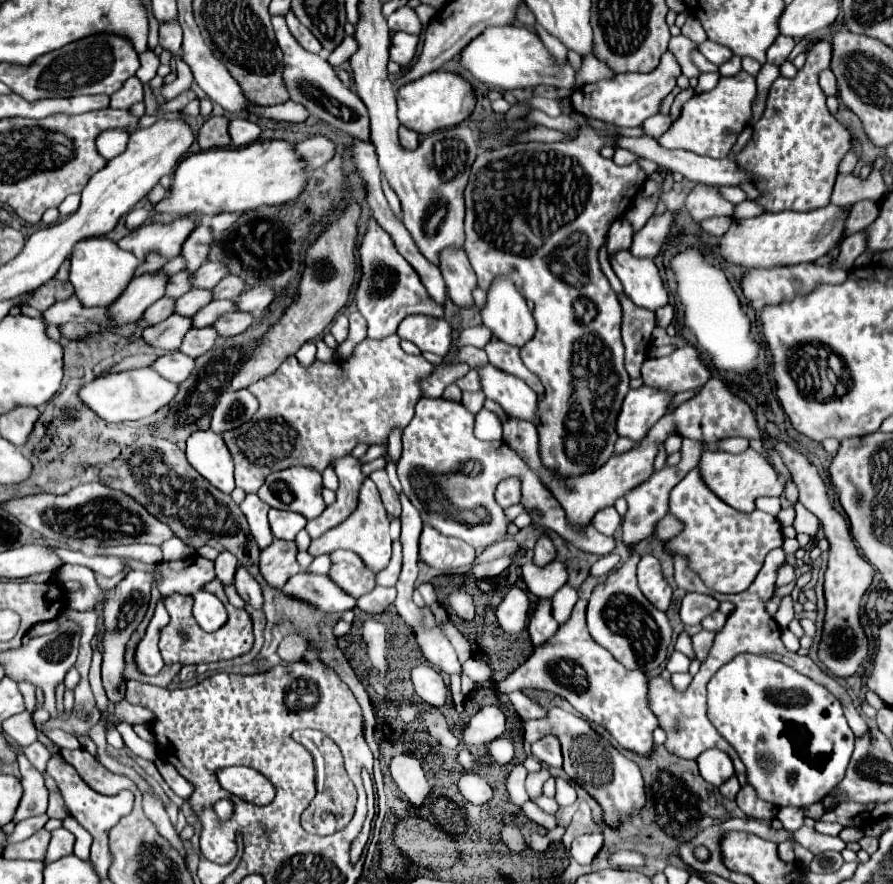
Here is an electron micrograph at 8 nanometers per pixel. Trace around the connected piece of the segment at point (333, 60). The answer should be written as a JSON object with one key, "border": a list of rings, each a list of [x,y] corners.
{"border":[[[344,37],[344,41],[328,55],[328,63],[332,67],[340,67],[350,59],[350,55],[356,51],[356,39],[354,37]]]}

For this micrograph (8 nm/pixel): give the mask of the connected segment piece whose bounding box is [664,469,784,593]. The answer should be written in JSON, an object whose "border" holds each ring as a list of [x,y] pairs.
{"border":[[[692,469],[670,493],[668,501],[668,513],[674,515],[678,521],[684,523],[684,529],[678,533],[678,537],[672,537],[664,543],[664,551],[668,555],[682,555],[688,561],[688,567],[700,575],[700,579],[706,583],[706,587],[718,591],[718,593],[740,593],[744,591],[758,575],[758,571],[764,565],[764,557],[776,549],[782,547],[782,527],[774,515],[768,515],[764,511],[752,511],[752,513],[740,513],[732,509],[730,505],[722,503],[700,479],[698,469]]]}

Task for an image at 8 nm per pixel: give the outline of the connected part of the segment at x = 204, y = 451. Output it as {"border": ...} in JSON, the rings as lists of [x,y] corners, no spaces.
{"border":[[[194,431],[186,443],[188,463],[222,493],[234,489],[234,465],[222,435],[214,431]]]}

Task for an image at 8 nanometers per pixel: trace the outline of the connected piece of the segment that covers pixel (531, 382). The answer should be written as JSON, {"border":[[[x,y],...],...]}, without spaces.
{"border":[[[490,341],[484,347],[484,351],[488,353],[490,365],[494,365],[496,369],[502,369],[504,373],[510,373],[510,375],[522,379],[538,397],[542,397],[544,387],[542,387],[540,379],[522,363],[518,347],[512,347],[512,345],[504,343],[504,341]]]}

